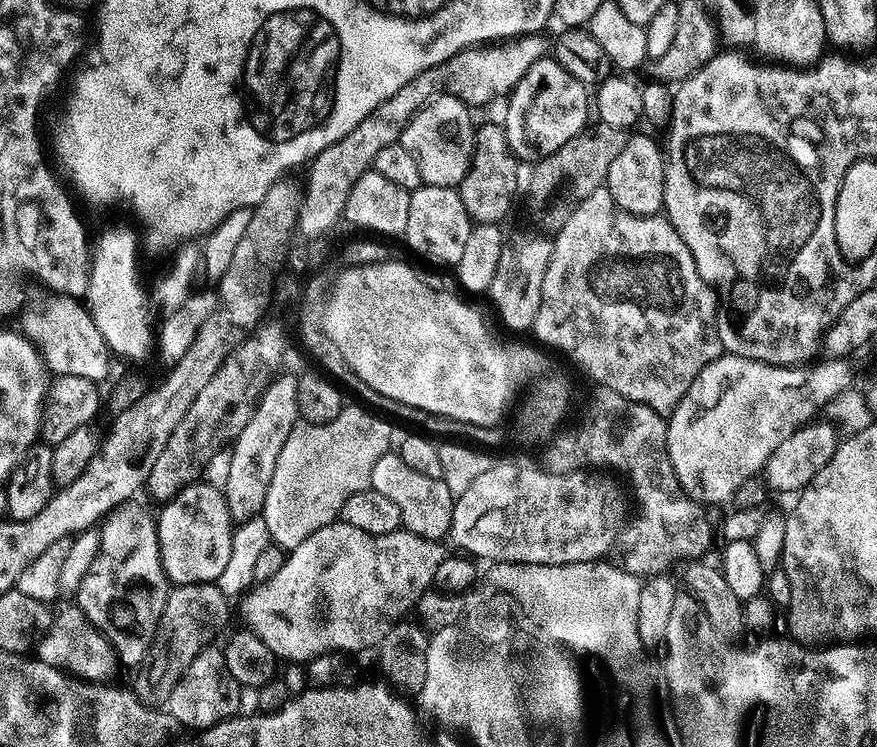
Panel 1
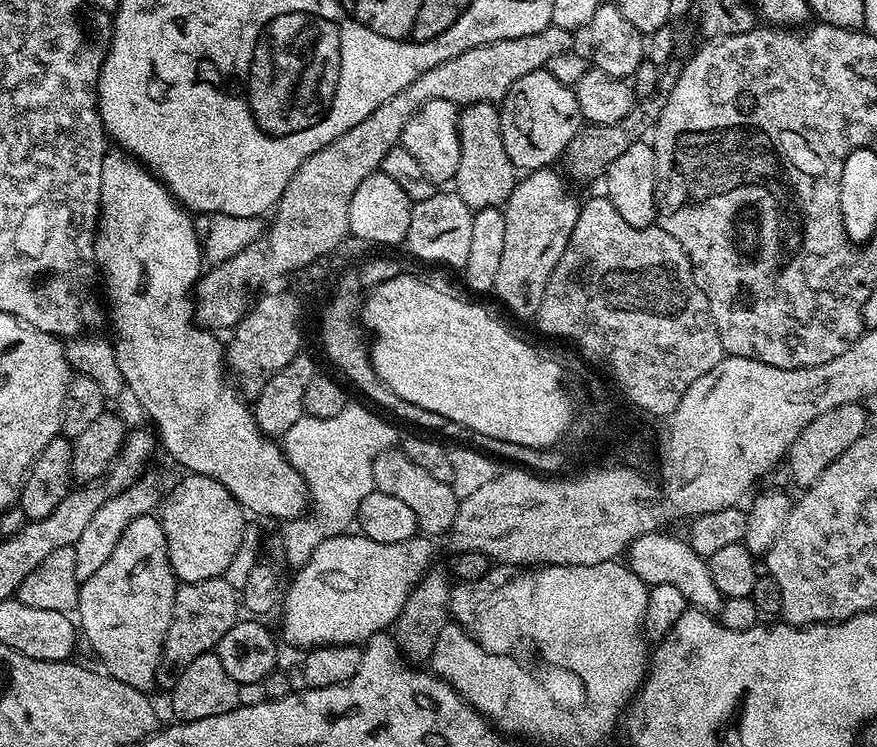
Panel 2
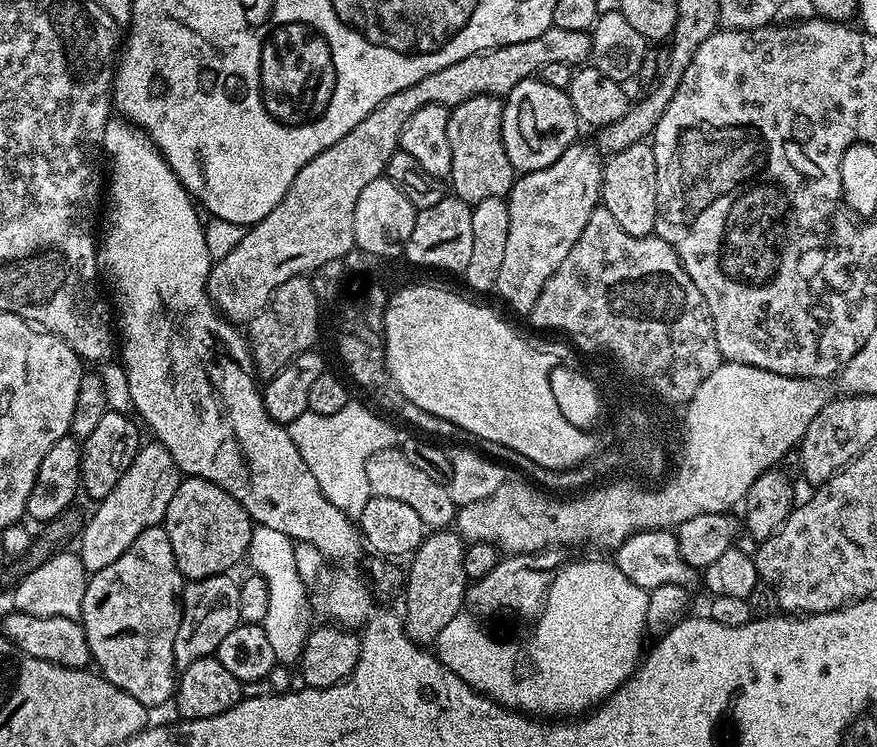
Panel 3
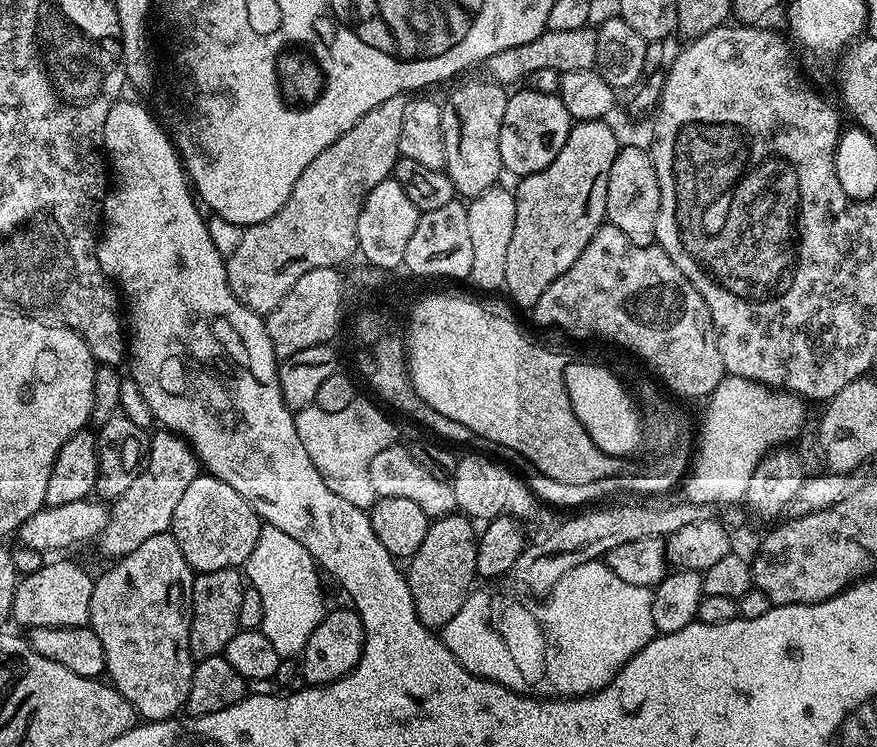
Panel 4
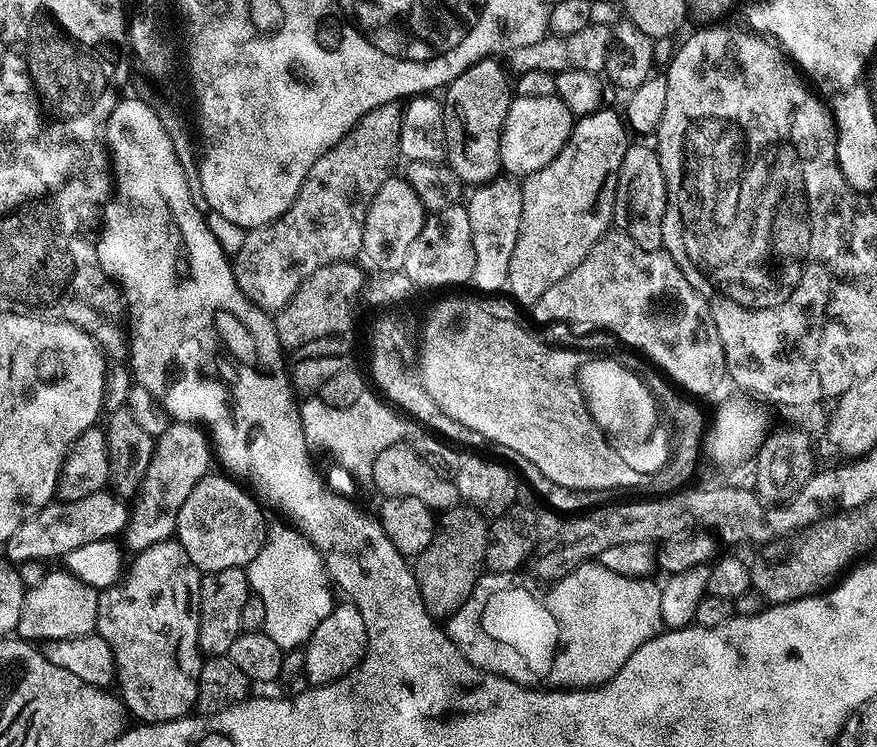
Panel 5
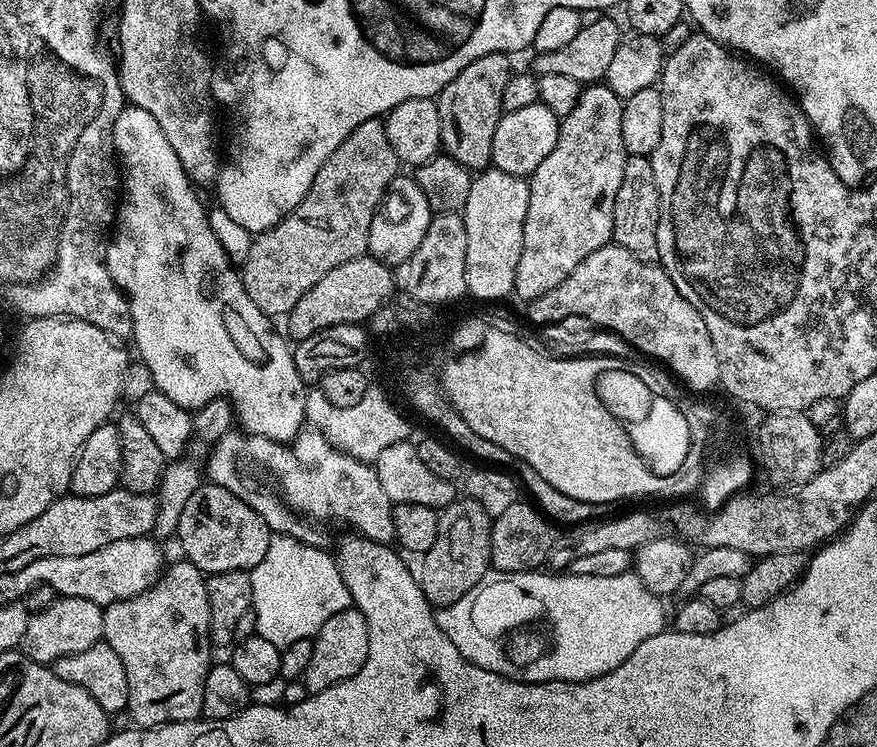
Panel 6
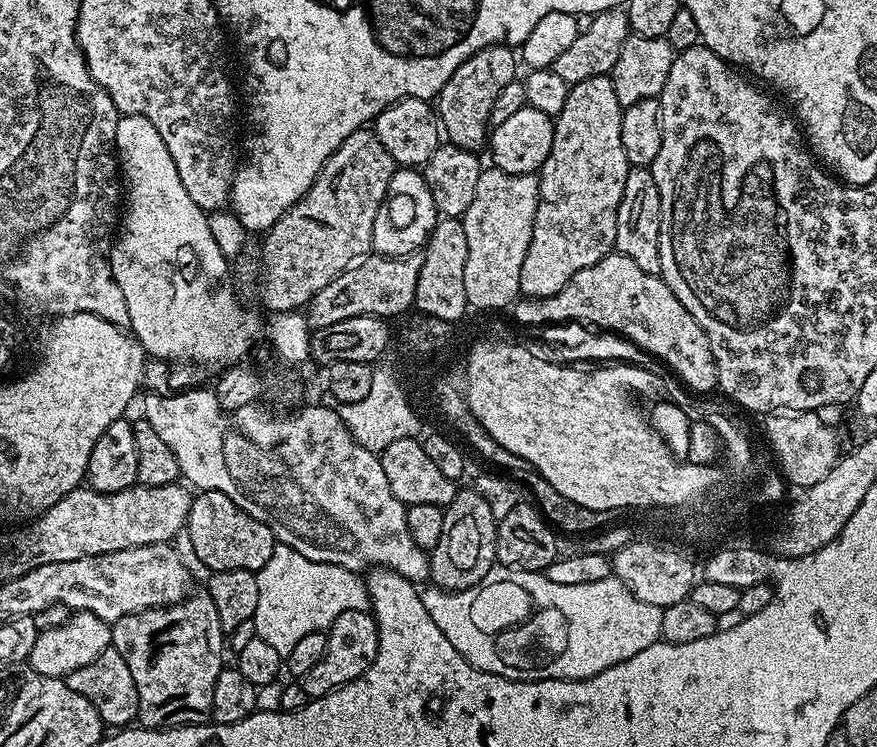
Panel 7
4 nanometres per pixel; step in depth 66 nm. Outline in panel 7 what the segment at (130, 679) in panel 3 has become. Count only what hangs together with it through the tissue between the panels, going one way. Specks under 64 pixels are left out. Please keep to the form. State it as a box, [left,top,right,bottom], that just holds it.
[112,594,222,728]

